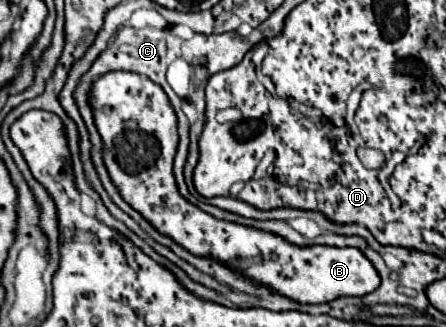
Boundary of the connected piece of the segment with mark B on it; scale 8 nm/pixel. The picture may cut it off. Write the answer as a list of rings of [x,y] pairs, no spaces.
[[[109,71],[93,81],[89,89],[89,105],[93,111],[93,119],[97,125],[97,131],[103,141],[103,161],[109,171],[109,177],[113,185],[117,187],[119,195],[135,209],[139,211],[159,233],[171,237],[175,243],[179,243],[183,249],[197,257],[211,257],[219,261],[221,265],[229,267],[231,271],[259,283],[265,287],[271,287],[271,291],[289,297],[297,303],[329,303],[339,297],[361,297],[371,291],[375,291],[381,283],[375,267],[361,255],[359,249],[353,247],[327,247],[327,245],[313,245],[313,247],[297,247],[287,243],[285,239],[277,239],[277,235],[269,235],[259,229],[243,227],[229,221],[219,221],[211,217],[209,213],[203,213],[195,205],[187,203],[175,185],[173,177],[173,157],[177,151],[177,117],[173,107],[167,101],[167,95],[161,87],[157,87],[151,79],[145,79],[143,75],[133,75],[129,71]]]

